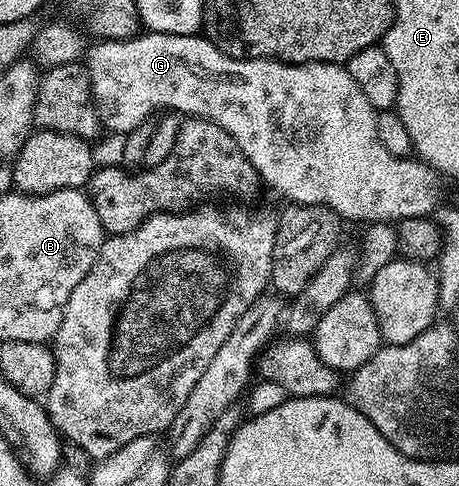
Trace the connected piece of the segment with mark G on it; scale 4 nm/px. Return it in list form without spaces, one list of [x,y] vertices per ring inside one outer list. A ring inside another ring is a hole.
[[[143,31],[129,40],[104,40],[95,43],[95,48],[85,53],[85,72],[90,78],[90,95],[94,109],[101,120],[101,127],[107,132],[120,132],[127,134],[141,123],[149,121],[153,112],[161,113],[163,110],[173,110],[186,118],[197,118],[199,120],[211,120],[216,122],[228,134],[232,136],[244,150],[244,158],[252,162],[252,166],[258,171],[258,179],[263,185],[266,184],[274,192],[283,196],[283,201],[296,204],[323,204],[325,208],[331,208],[343,221],[362,220],[361,222],[397,222],[416,218],[417,216],[430,216],[443,203],[442,183],[443,177],[434,168],[427,164],[413,162],[406,158],[399,158],[388,154],[384,150],[384,142],[376,134],[376,118],[378,112],[364,98],[360,86],[352,82],[352,74],[346,72],[341,64],[285,64],[283,60],[238,60],[235,56],[224,54],[212,41],[206,39],[205,35],[197,34],[185,36],[184,34],[156,33]]]

